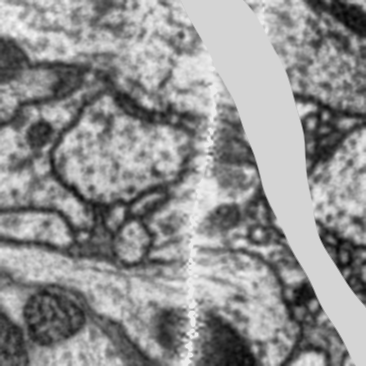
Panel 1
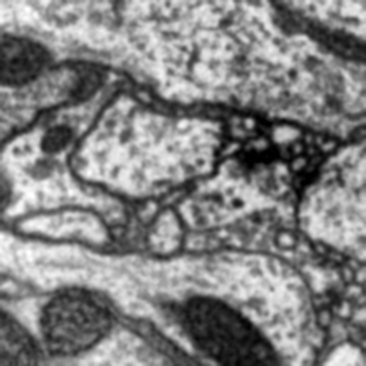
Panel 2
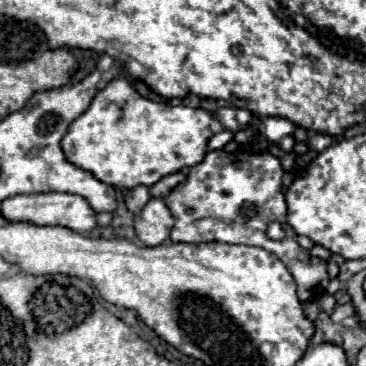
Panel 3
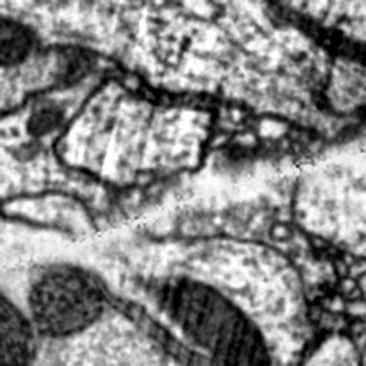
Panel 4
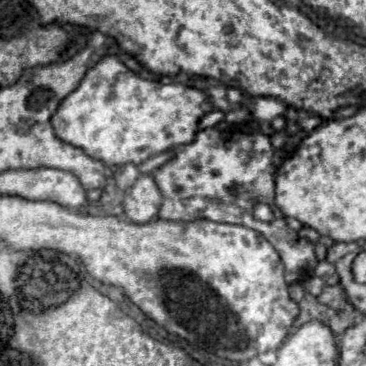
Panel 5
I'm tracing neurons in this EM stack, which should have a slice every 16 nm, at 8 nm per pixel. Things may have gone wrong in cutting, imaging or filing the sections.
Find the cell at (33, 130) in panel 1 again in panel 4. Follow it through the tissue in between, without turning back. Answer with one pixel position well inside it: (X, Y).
(20, 146)

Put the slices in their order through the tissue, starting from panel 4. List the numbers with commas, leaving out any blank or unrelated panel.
4, 2, 5, 3, 1

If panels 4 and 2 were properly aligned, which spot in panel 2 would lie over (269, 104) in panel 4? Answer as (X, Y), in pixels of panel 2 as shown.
(282, 109)

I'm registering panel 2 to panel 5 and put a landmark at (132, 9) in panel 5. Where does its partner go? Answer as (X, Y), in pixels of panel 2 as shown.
(142, 45)

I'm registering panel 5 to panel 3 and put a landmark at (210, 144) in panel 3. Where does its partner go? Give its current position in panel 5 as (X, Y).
(200, 123)

